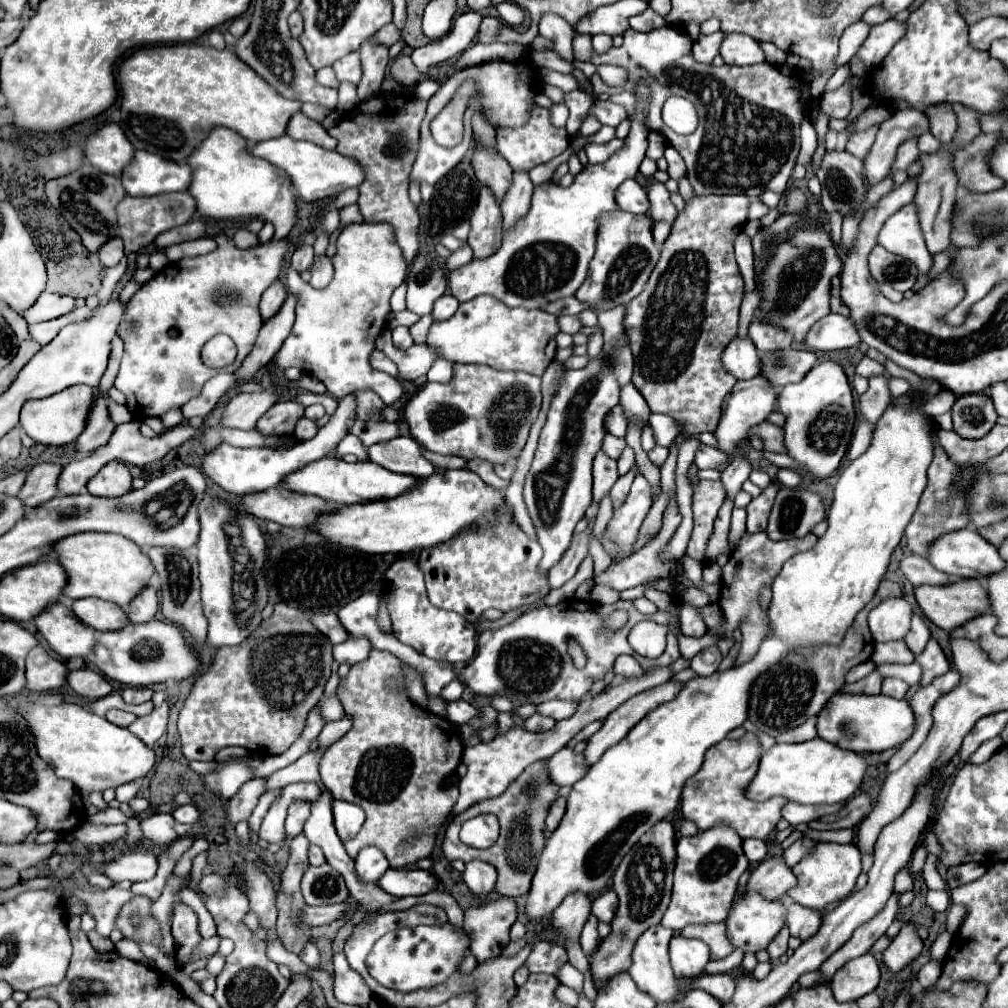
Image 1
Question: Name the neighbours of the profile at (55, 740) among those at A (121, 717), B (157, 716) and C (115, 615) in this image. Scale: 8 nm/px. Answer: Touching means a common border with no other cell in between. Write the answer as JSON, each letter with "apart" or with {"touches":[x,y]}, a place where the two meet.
{"A":{"touches":[114,724]},"B":{"touches":[138,738]},"C":"apart"}

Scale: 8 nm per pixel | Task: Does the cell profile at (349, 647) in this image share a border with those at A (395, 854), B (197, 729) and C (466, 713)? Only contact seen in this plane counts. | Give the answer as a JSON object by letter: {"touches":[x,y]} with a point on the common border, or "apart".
{"A":{"touches":[362,660]},"B":{"touches":[332,653]},"C":"apart"}

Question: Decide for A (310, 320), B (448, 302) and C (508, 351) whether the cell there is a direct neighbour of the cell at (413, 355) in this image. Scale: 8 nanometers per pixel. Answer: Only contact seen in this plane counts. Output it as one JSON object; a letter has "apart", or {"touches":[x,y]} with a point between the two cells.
{"A":{"touches":[377,336]},"B":"apart","C":{"touches":[432,349]}}

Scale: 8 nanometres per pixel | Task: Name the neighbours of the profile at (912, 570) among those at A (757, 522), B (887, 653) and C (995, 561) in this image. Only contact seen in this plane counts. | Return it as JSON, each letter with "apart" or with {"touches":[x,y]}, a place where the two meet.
{"A":"apart","B":"apart","C":{"touches":[939,570]}}

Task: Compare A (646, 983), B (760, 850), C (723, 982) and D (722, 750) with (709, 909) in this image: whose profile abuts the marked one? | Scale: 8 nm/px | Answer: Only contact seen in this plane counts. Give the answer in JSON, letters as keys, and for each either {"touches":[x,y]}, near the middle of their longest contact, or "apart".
{"A":{"touches":[667,927]},"B":{"touches":[745,854]},"C":"apart","D":{"touches":[725,825]}}

